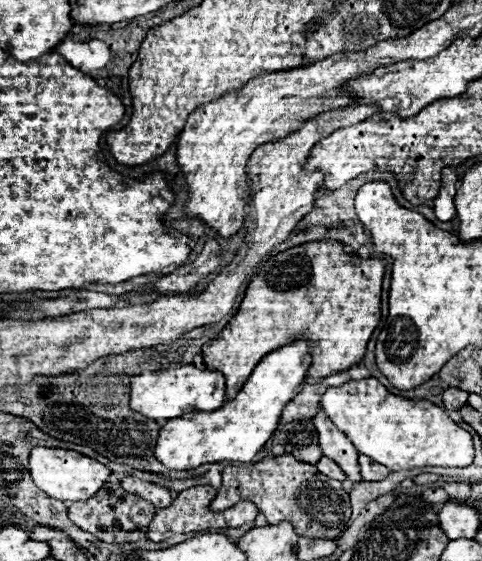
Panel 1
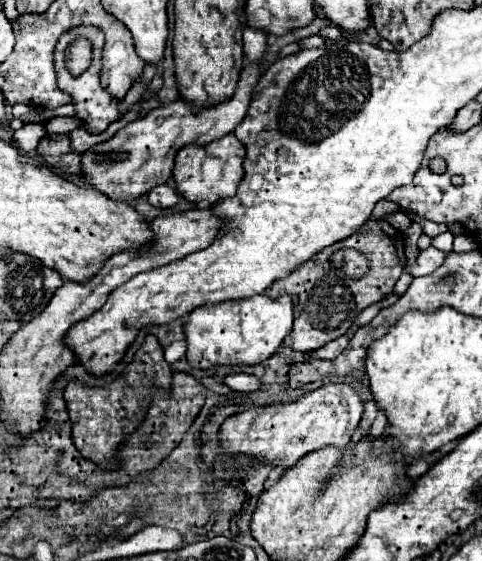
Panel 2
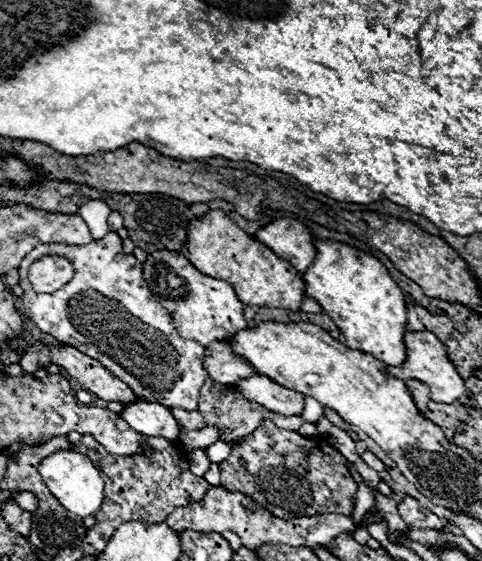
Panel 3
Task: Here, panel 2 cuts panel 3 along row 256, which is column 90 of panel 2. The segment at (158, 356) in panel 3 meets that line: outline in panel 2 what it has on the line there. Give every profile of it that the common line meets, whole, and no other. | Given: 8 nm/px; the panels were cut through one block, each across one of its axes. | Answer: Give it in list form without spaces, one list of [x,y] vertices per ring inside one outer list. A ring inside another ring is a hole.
[[[82,26],[82,28],[72,28],[70,32],[66,32],[66,36],[62,36],[62,40],[58,40],[56,44],[56,50],[54,50],[54,68],[58,70],[58,88],[62,88],[62,92],[66,92],[70,98],[72,98],[72,104],[74,104],[74,118],[78,118],[80,122],[86,124],[86,132],[88,134],[102,134],[112,122],[120,120],[126,112],[122,112],[118,108],[120,100],[116,96],[110,96],[110,92],[106,92],[106,88],[102,88],[100,84],[100,70],[102,70],[102,44],[104,44],[104,36],[102,36],[102,30],[100,28],[94,28],[94,26]],[[78,36],[86,36],[94,50],[92,50],[92,66],[78,78],[70,76],[66,72],[66,64],[64,64],[64,50],[68,48],[68,44],[72,40],[76,40]]]

